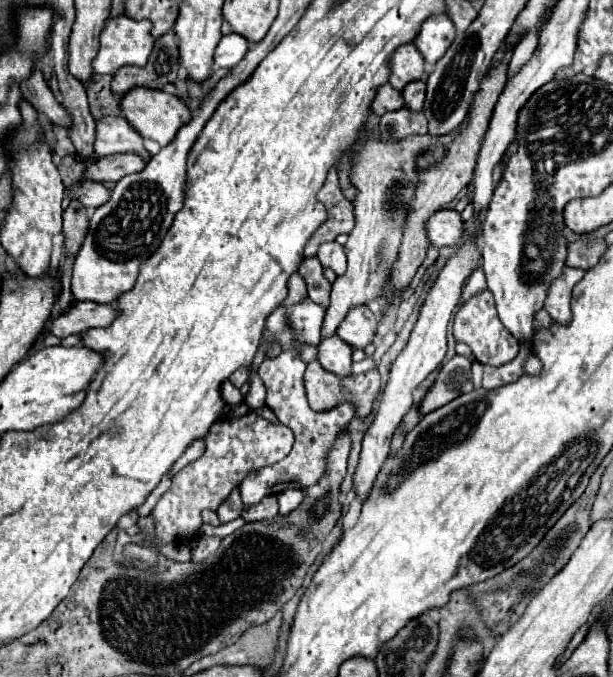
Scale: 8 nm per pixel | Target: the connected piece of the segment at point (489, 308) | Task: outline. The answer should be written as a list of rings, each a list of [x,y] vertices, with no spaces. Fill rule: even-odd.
[[[484,290],[480,294],[474,294],[470,300],[464,302],[464,306],[454,316],[454,338],[456,342],[464,342],[470,346],[474,358],[480,364],[500,366],[516,358],[518,354],[518,342],[500,326],[500,318],[496,314],[496,304],[492,302],[492,292]]]

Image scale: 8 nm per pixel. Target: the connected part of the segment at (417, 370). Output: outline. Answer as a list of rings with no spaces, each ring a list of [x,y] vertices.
[[[468,240],[450,260],[448,264],[440,270],[434,286],[430,288],[426,302],[420,310],[418,322],[410,334],[408,346],[402,350],[402,354],[394,360],[392,370],[390,370],[390,378],[388,384],[382,392],[382,402],[380,402],[380,410],[376,414],[376,420],[370,424],[370,428],[366,430],[364,442],[362,442],[362,452],[360,452],[360,460],[354,472],[354,492],[356,496],[364,502],[364,498],[368,498],[368,490],[372,490],[374,482],[376,482],[376,474],[380,472],[380,466],[384,464],[384,460],[388,458],[390,452],[390,440],[392,434],[396,432],[398,424],[402,422],[404,414],[408,414],[408,410],[412,408],[414,402],[414,390],[418,388],[418,384],[432,372],[436,370],[444,356],[446,356],[446,326],[450,320],[452,310],[456,308],[458,300],[460,300],[460,288],[462,282],[472,274],[472,270],[476,270],[480,266],[480,254],[478,248],[472,240]]]

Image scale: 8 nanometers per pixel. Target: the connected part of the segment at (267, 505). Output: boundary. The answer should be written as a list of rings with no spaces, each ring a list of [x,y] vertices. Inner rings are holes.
[[[268,496],[258,506],[252,506],[252,508],[242,512],[242,518],[246,518],[248,522],[254,522],[254,520],[272,520],[276,516],[278,516],[278,496]]]

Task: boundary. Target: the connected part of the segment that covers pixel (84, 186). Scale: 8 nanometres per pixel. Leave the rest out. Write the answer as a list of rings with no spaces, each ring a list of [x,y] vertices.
[[[90,180],[76,182],[72,188],[68,188],[68,194],[70,198],[80,200],[86,208],[98,208],[106,204],[110,198],[110,190],[102,182],[90,182]]]

